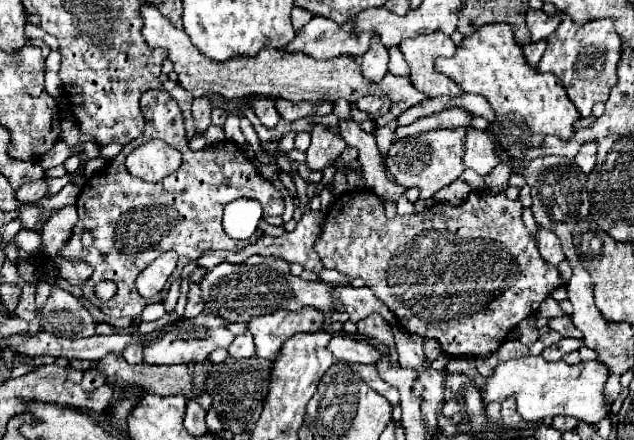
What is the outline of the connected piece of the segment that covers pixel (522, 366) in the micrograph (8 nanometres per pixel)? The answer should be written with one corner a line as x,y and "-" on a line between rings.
523,356
523,358
499,362
499,366
493,368
493,374
485,376
483,388
479,388
473,378
457,372
445,372
445,386
455,398
461,398
465,384
471,384
475,390
479,390
485,404
515,398
517,414
525,422
541,422
545,418
555,418
561,414
561,416
579,418
587,424
595,424
601,418
609,416
611,410
603,398
603,386
607,382
607,376
609,376
607,368
597,360
567,366
563,360
547,362
541,356

